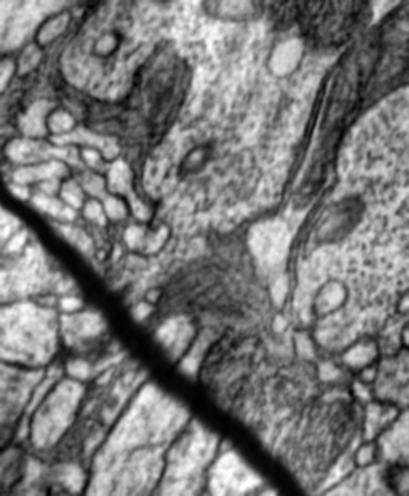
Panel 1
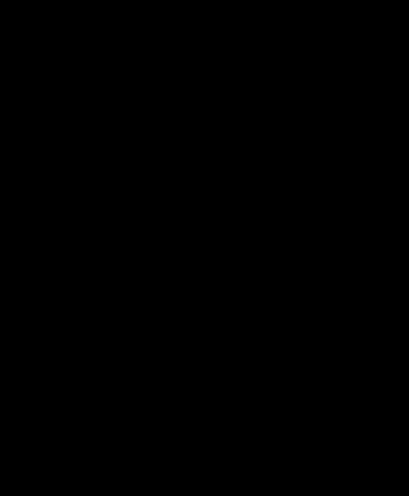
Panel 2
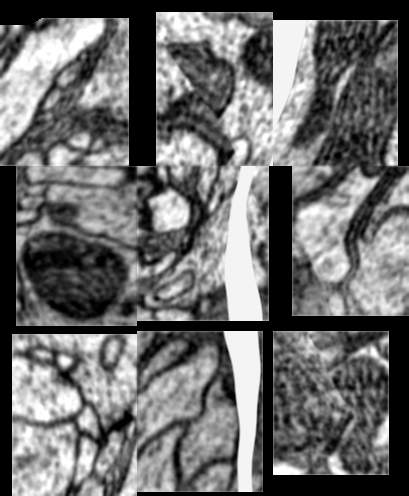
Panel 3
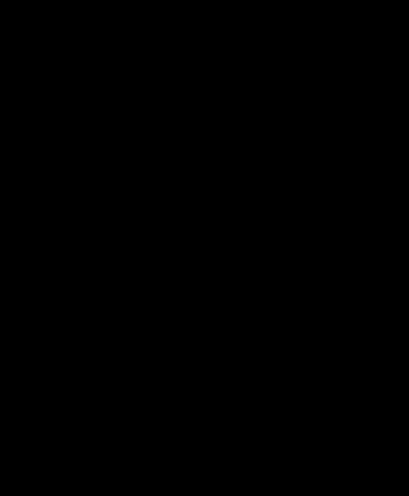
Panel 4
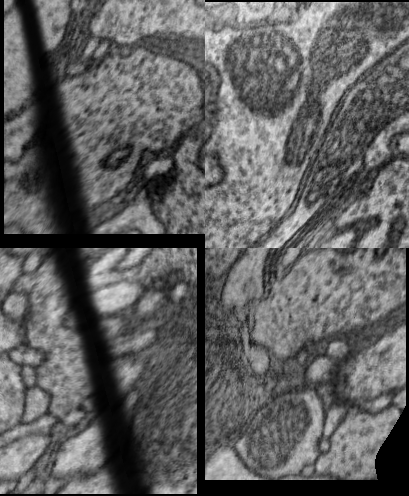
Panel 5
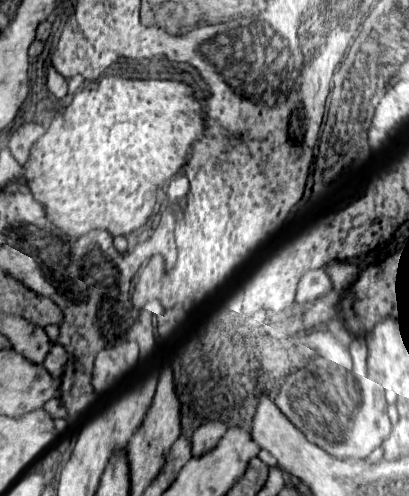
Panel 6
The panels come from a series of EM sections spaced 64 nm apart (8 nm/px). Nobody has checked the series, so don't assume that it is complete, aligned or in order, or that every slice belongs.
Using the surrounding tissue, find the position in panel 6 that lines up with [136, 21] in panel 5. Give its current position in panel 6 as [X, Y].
[93, 56]

